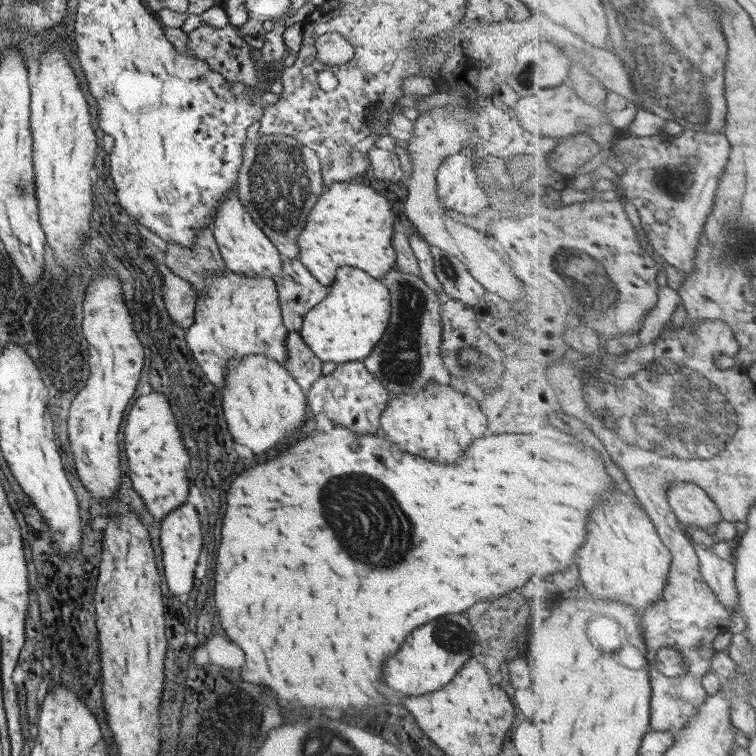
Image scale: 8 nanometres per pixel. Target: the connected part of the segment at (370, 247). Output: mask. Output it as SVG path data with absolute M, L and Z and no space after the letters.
M342 181L331 184L314 204L306 228L297 238L299 261L324 286L334 282L340 266L354 266L374 278L382 278L396 262L392 248L394 214L390 202L374 188L360 181Z

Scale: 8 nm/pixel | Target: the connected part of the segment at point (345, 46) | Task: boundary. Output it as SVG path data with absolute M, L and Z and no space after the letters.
M325 32L314 41L316 59L326 65L348 62L355 52L351 44L339 32Z

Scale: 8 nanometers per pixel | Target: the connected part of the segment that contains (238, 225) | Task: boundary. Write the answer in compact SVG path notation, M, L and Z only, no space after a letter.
M232 189L223 201L215 208L214 226L211 226L213 237L217 242L226 268L247 277L268 277L276 280L281 275L282 263L279 250L272 244L266 233L254 224L250 211L241 203L238 189Z

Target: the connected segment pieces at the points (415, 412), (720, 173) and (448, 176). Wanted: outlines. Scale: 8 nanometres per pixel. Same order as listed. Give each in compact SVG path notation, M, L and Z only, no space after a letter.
M428 383L420 392L396 393L387 400L386 408L380 418L381 432L390 444L400 447L410 454L418 454L438 462L456 462L462 452L472 444L474 438L482 436L487 430L487 417L479 407L479 402L470 395L456 391L448 384Z
M685 129L680 135L666 135L658 133L654 136L649 137L627 137L619 140L615 147L619 148L619 152L623 154L633 154L635 156L635 163L630 166L624 162L627 171L622 176L623 188L625 189L622 193L626 196L626 200L632 202L639 211L641 222L644 230L646 231L650 242L654 246L654 250L659 253L669 264L673 265L680 272L684 272L687 277L693 274L695 268L697 268L697 262L695 256L697 256L697 250L699 244L701 244L702 233L705 232L706 223L709 222L709 216L713 214L717 208L717 196L719 195L719 188L721 188L721 180L723 176L727 174L730 164L730 156L732 156L733 144L729 139L729 136L724 131L708 132L708 131L695 131L692 129Z
M460 152L447 156L436 174L437 193L446 210L474 215L491 208L474 169L474 159Z

